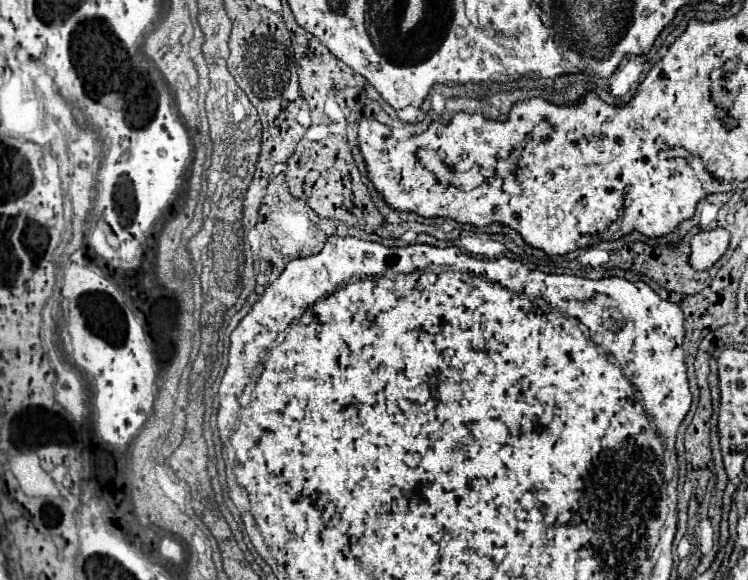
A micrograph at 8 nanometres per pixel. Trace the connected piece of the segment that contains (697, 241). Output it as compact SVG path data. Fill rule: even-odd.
M724 228L702 230L690 240L690 266L694 270L708 270L712 268L726 252L730 242L730 234Z

